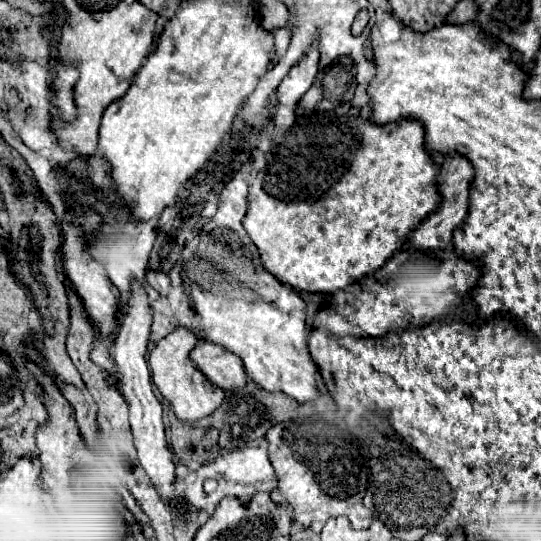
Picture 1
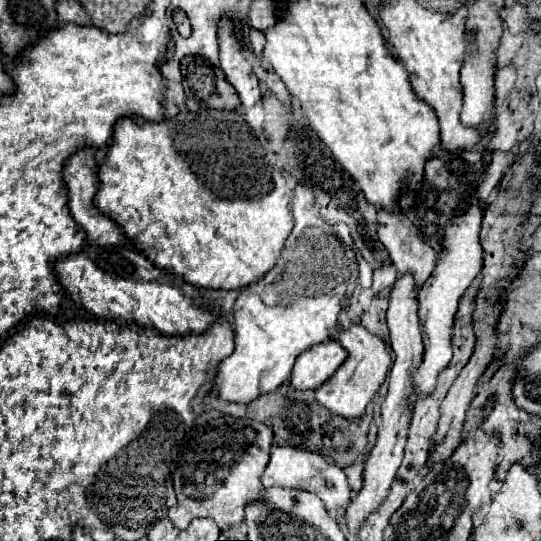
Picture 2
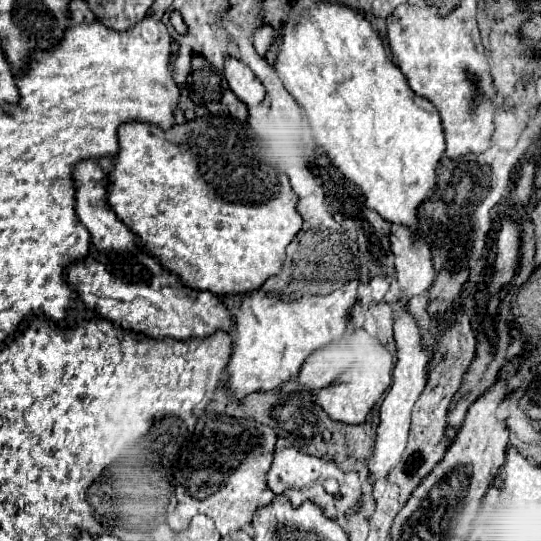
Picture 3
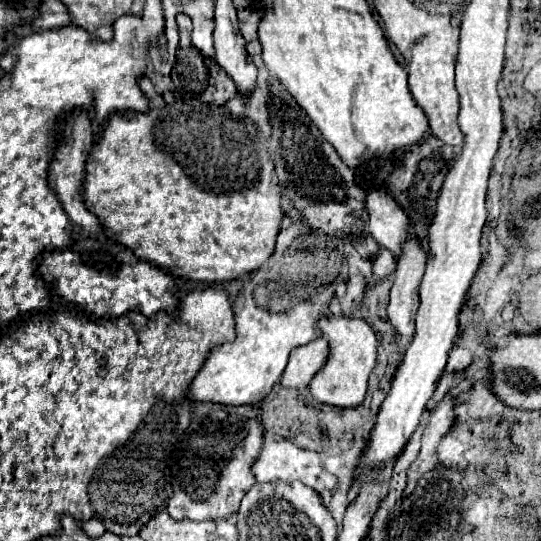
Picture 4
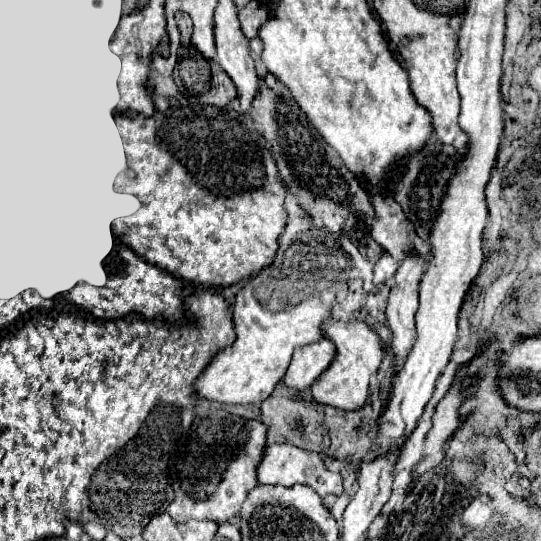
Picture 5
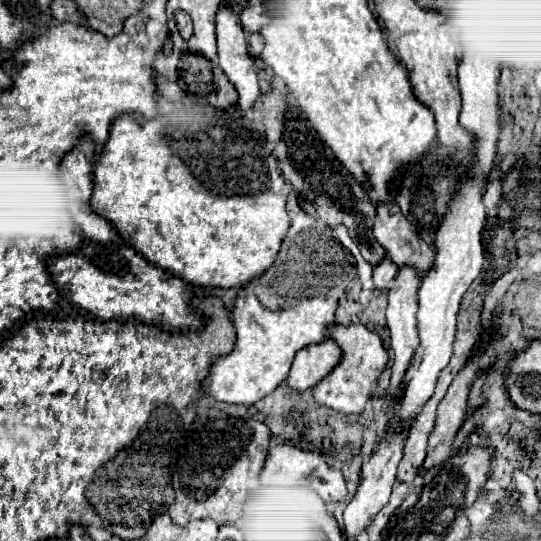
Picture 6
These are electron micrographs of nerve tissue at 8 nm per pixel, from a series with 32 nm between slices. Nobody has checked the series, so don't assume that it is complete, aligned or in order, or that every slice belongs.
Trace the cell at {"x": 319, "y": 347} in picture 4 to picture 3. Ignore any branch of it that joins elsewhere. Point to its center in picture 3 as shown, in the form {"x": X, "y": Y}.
{"x": 321, "y": 369}

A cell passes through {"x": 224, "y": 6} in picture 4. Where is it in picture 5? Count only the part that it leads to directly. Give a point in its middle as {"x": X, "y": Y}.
{"x": 233, "y": 55}

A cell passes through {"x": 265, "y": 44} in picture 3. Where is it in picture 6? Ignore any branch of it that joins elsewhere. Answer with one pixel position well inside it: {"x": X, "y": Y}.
{"x": 256, "y": 44}

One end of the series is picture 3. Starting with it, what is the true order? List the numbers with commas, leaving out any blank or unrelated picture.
3, 1, 2, 6, 5, 4

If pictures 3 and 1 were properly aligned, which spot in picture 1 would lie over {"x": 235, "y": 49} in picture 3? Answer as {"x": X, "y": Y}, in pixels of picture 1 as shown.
{"x": 305, "y": 49}

